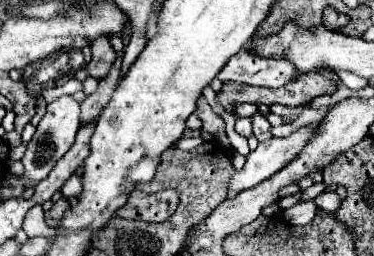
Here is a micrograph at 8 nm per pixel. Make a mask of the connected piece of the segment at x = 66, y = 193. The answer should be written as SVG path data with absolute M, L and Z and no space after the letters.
M73 174L62 186L60 192L64 198L78 197L78 195L82 192L81 176Z

